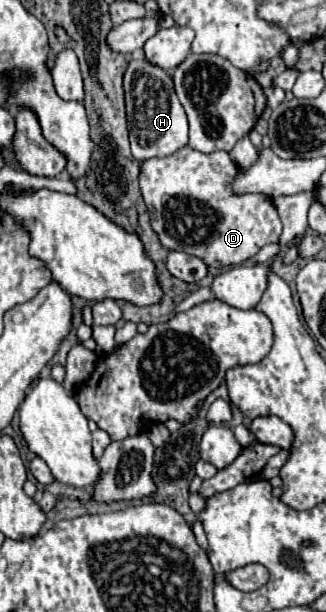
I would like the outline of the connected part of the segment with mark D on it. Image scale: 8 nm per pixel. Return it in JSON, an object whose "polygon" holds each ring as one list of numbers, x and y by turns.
{"polygon":[[183,146,165,158,151,158,141,164,141,176,139,176,141,194,149,208,153,230,157,232,165,248,197,256,207,266,229,268,249,260,265,244,279,240,281,220,277,216,273,202,267,196,253,196,253,194,233,196,233,192,229,192,229,180,233,178,233,172,237,172,237,166,231,162,227,152,201,154,189,146]]}

